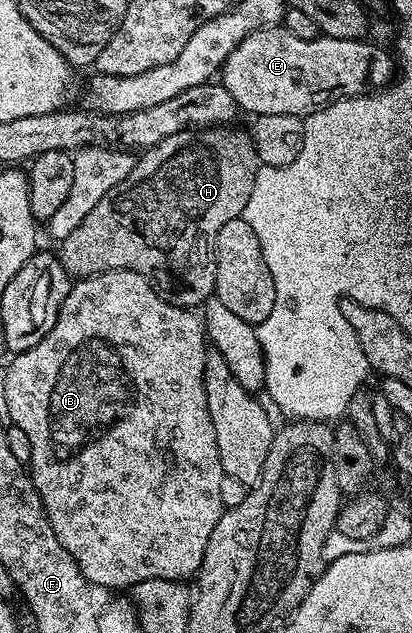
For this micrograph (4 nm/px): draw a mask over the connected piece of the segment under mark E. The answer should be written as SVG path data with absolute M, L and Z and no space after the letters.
M283 26L264 27L261 31L250 33L246 41L226 57L222 64L222 82L225 89L234 97L241 112L249 111L255 117L266 113L290 113L307 117L322 110L329 103L339 99L352 99L356 95L366 95L381 90L393 82L394 59L380 47L364 39L303 39L294 37L294 33L285 31Z

